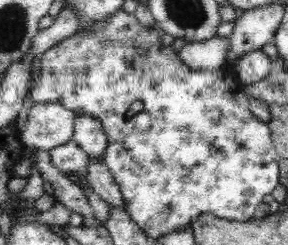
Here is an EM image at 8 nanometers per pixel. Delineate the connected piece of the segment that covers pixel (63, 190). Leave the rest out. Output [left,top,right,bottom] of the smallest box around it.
[34,151,104,227]

